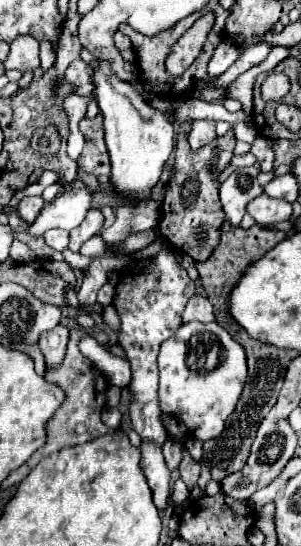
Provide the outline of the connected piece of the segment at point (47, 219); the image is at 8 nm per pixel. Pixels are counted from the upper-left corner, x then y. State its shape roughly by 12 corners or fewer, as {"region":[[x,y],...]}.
{"region":[[86,189],[64,191],[28,225],[32,237],[70,231],[90,209]]}

